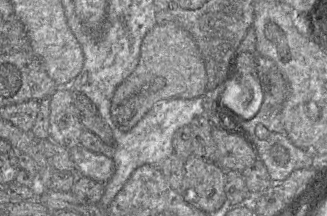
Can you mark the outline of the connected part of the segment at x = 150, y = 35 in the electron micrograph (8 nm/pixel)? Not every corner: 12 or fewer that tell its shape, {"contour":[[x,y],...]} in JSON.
{"contour":[[157,24],[110,107],[128,132],[160,100],[206,93],[190,33]]}

